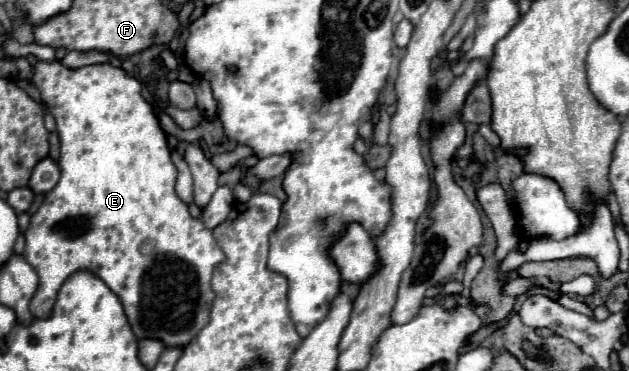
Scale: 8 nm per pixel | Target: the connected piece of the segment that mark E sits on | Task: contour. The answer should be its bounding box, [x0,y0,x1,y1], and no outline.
[24,62,224,348]

